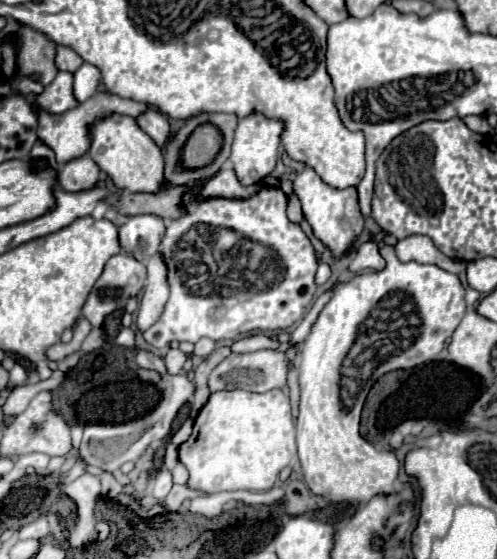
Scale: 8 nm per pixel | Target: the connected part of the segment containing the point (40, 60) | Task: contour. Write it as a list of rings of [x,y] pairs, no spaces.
[[[22,26],[18,32],[18,50],[16,50],[16,64],[24,76],[36,72],[40,74],[40,84],[52,84],[54,76],[58,74],[54,66],[56,44],[50,42],[42,32]]]

